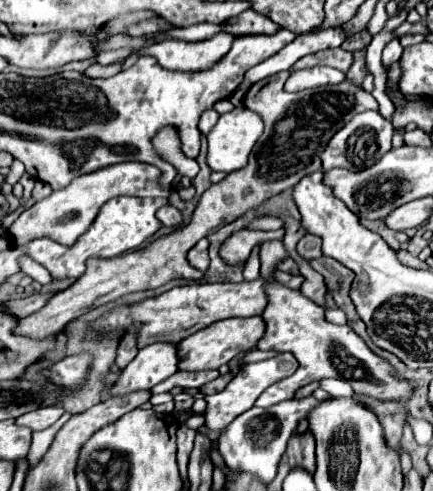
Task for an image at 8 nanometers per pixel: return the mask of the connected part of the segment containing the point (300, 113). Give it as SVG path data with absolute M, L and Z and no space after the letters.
M285 71L251 85L245 97L245 107L261 115L265 131L255 143L249 155L249 163L243 169L229 173L223 181L211 185L201 195L189 223L183 223L173 233L163 235L137 251L129 251L113 259L91 257L87 261L87 271L71 287L55 293L41 311L23 317L17 325L17 333L41 339L53 333L61 333L69 321L127 293L157 289L171 279L201 279L203 273L187 263L187 251L199 239L209 237L223 225L245 215L249 209L257 209L269 197L291 189L295 183L299 183L301 177L321 169L321 153L331 135L337 133L341 125L345 125L353 115L367 109L377 109L377 101L373 99L373 95L357 87L355 83L349 83L349 79L341 81L339 85L325 85L301 93L285 93L283 83Z

